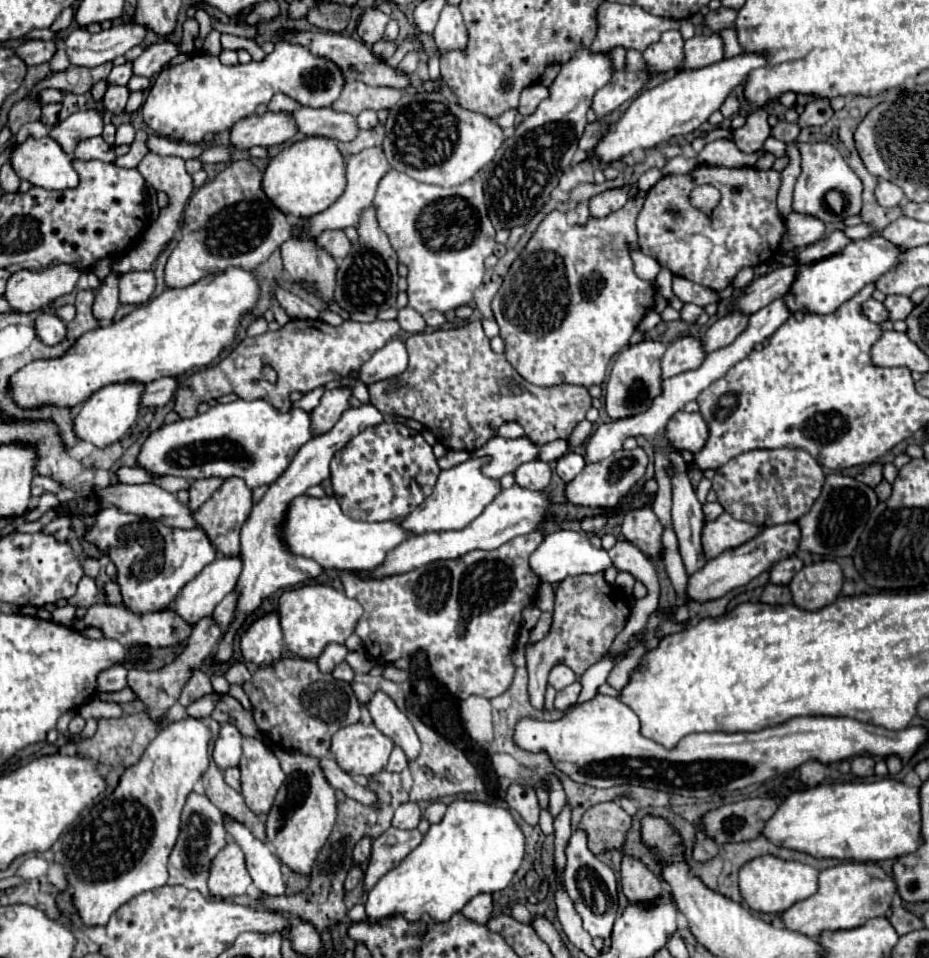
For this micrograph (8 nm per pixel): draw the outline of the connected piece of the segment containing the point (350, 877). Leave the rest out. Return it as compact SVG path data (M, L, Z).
M352 867L350 869L350 873L346 875L346 883L344 883L344 889L346 891L352 891L360 881L362 881L362 877L364 877L364 873L362 873L362 867Z

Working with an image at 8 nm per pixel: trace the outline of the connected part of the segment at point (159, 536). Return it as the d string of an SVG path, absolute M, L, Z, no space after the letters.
M106 507L100 509L94 515L94 523L86 529L84 539L92 545L96 545L96 549L104 555L108 555L112 559L112 563L118 569L116 581L120 585L120 593L122 593L122 603L128 611L136 613L136 615L146 615L146 613L156 613L156 611L166 611L166 607L170 607L170 603L176 599L178 591L192 581L208 563L212 563L216 559L216 549L212 547L210 539L206 537L206 533L202 529L190 529L190 531L182 531L182 529L170 529L164 527L158 521L146 519L146 517L138 517L138 515L130 515L130 513L122 513L116 507Z

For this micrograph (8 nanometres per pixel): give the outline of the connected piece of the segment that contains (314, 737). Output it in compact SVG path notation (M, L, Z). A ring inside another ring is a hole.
M286 657L274 665L260 667L242 689L254 705L254 721L260 731L286 751L326 757L332 735L338 729L360 721L360 703L354 697L350 683L336 681L330 673L320 673L312 659Z

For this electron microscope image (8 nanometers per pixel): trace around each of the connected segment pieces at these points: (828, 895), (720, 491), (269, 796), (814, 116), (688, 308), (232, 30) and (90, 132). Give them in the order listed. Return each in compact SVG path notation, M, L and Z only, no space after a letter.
M840 863L834 869L822 871L818 877L818 891L786 909L780 919L786 929L818 939L822 931L856 929L868 919L886 915L894 895L896 885L892 877L884 873L876 863Z
M754 449L730 459L726 465L716 469L712 479L712 489L718 495L718 503L734 517L744 519L746 523L754 523L758 527L772 527L780 523L798 521L806 511L810 511L812 503L818 499L824 485L822 467L810 457L804 449Z
M244 737L242 743L242 761L240 761L240 773L242 773L242 795L246 799L246 805L256 813L268 813L276 791L284 783L286 775L278 763L278 757L256 737Z
M812 99L806 105L804 113L800 115L798 125L800 125L800 129L804 129L804 127L820 127L832 117L832 113L834 111L830 109L830 101L828 99Z
M686 303L686 305L682 307L682 311L680 311L680 319L682 319L682 321L686 321L686 323L696 323L696 319L700 317L700 313L702 313L702 311L704 311L702 307L692 305L692 303Z
M213 22L212 27L221 34L231 34L247 38L254 38L254 35L256 35L256 31L254 31L254 29L246 29L246 26L238 25L236 23L224 24L220 22Z
M78 111L64 119L60 125L50 129L50 137L66 151L66 155L74 153L74 147L88 137L102 135L102 119L98 111Z

